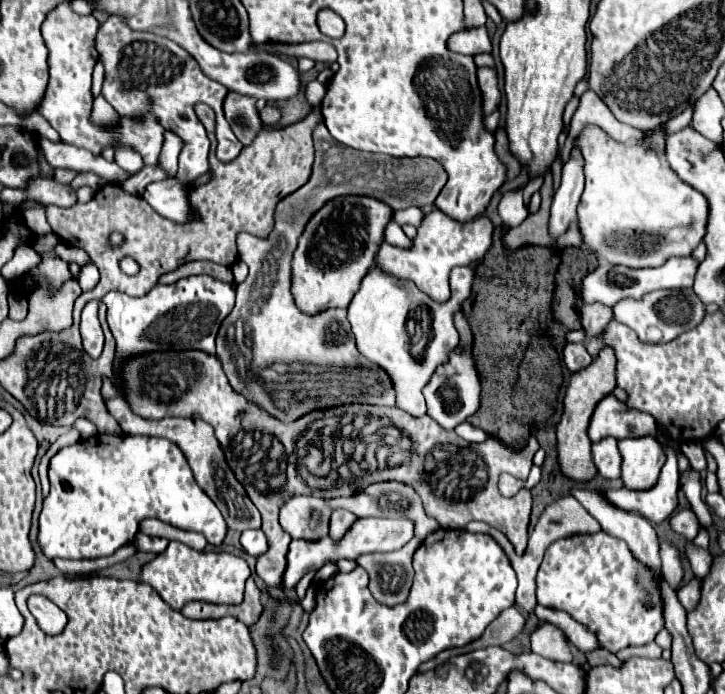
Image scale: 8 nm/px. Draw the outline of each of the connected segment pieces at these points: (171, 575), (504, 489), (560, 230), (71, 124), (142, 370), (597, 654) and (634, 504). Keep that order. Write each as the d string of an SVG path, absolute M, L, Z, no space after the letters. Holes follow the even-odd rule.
M170 542L168 548L142 568L142 582L150 584L174 610L188 600L204 600L212 604L240 604L244 582L250 576L248 564L226 552L198 552L182 542Z
M502 474L500 476L500 484L498 484L498 488L500 488L500 494L504 496L504 498L512 498L518 490L522 490L522 488L532 488L530 484L528 484L528 480L518 480L518 478L514 478L512 474Z
M574 148L570 160L562 168L562 184L552 200L550 224L548 224L552 238L560 238L560 234L564 234L564 230L572 222L576 222L576 206L580 202L582 190L584 190L582 158L580 152Z
M68 2L56 6L42 24L42 38L48 48L48 88L40 102L40 114L50 122L50 126L60 134L66 144L86 148L94 154L100 154L104 146L112 146L116 142L114 130L96 130L88 116L92 110L92 70L98 60L98 52L94 48L94 36L98 30L98 22L92 16L78 16L70 10Z
M172 350L152 352L142 354L140 358L130 358L124 362L122 370L128 386L124 386L124 390L116 386L116 390L118 394L124 394L124 400L132 406L134 414L140 414L140 418L160 420L164 416L200 416L214 428L214 436L224 450L228 466L262 514L262 532L266 534L270 548L258 558L256 574L268 586L280 588L292 538L280 530L278 510L288 498L308 494L308 486L312 486L312 490L332 490L328 488L328 470L322 466L324 462L310 466L310 462L302 460L296 446L292 446L292 424L288 426L274 420L264 410L258 410L236 394L230 388L228 378L224 378L216 356L208 356L204 352L180 354ZM304 482L308 482L308 486Z
M592 650L592 652L586 652L586 660L590 666L600 666L600 664L608 664L608 666L614 666L614 668L620 668L622 662L610 654L608 650Z
M664 444L666 462L660 472L658 486L650 492L634 492L634 490L606 490L604 498L608 498L614 506L620 506L622 510L634 510L642 516L646 516L652 522L666 520L678 506L678 452Z

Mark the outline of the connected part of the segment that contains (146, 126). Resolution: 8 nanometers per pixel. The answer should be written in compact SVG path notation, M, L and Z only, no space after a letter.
M150 116L144 122L130 122L128 118L124 118L122 122L124 124L118 128L118 142L122 138L124 144L128 142L130 146L136 146L136 150L142 154L144 162L148 166L156 166L158 154L162 148L164 128Z

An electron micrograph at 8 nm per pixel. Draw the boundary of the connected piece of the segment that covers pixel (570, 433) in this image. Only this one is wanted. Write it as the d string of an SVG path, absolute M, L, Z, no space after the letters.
M602 350L600 356L584 370L580 370L580 374L574 374L568 390L566 390L566 398L564 398L564 414L562 420L556 426L556 452L558 452L558 466L562 470L564 476L568 476L570 480L576 482L590 482L596 476L596 466L592 462L592 452L590 452L590 440L588 440L588 422L590 416L596 408L596 404L610 394L610 390L616 386L614 380L614 352L612 350Z

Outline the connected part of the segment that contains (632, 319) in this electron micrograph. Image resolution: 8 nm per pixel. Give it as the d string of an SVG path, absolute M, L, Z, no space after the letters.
M684 288L684 290L656 290L652 294L646 294L640 300L624 298L618 304L614 304L612 310L614 310L614 318L618 322L630 326L642 342L646 342L646 330L650 326L660 328L662 342L670 342L676 336L680 336L682 332L688 332L688 330L696 328L702 322L704 314L706 314L704 304L694 296L694 292L690 288Z

